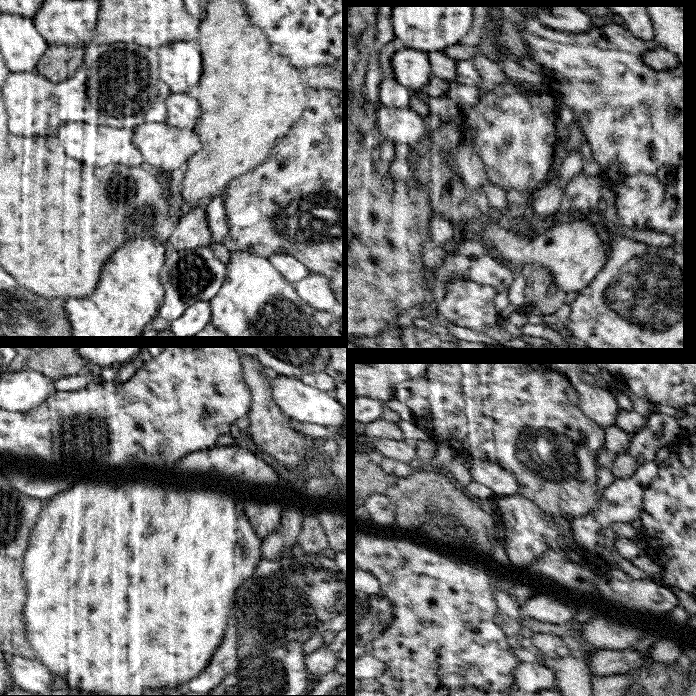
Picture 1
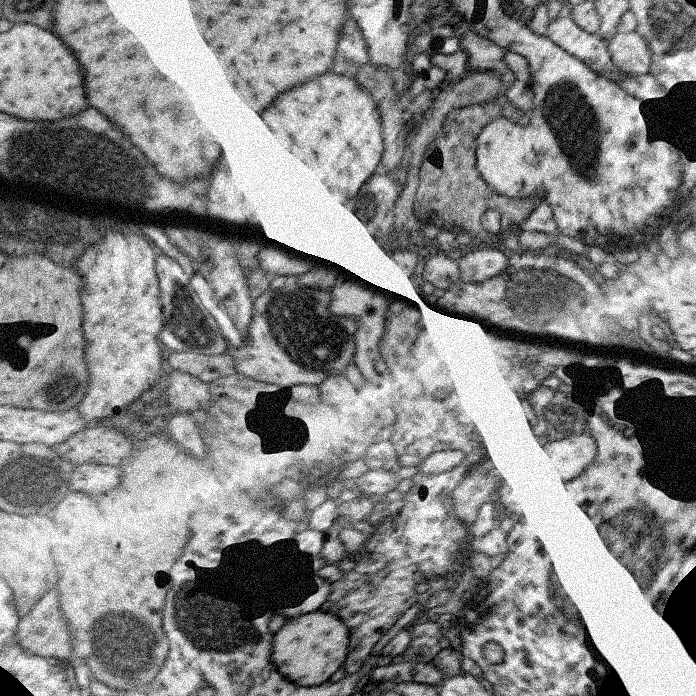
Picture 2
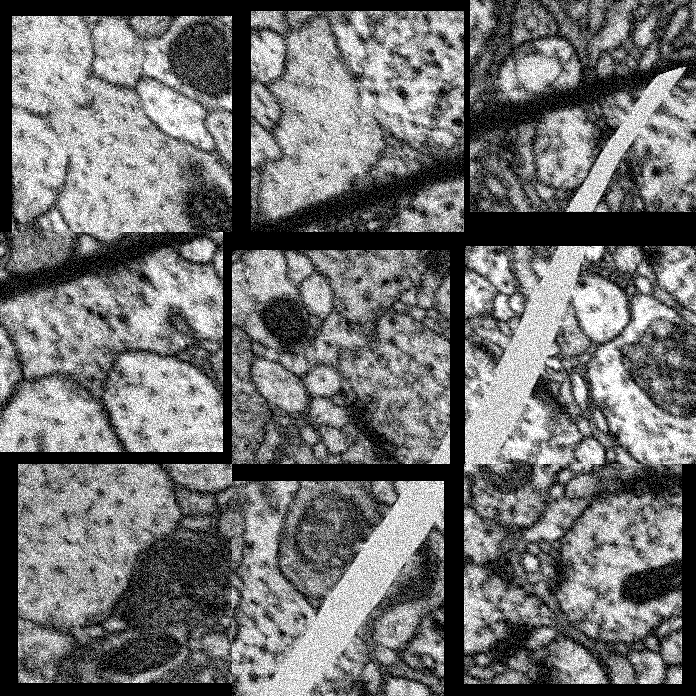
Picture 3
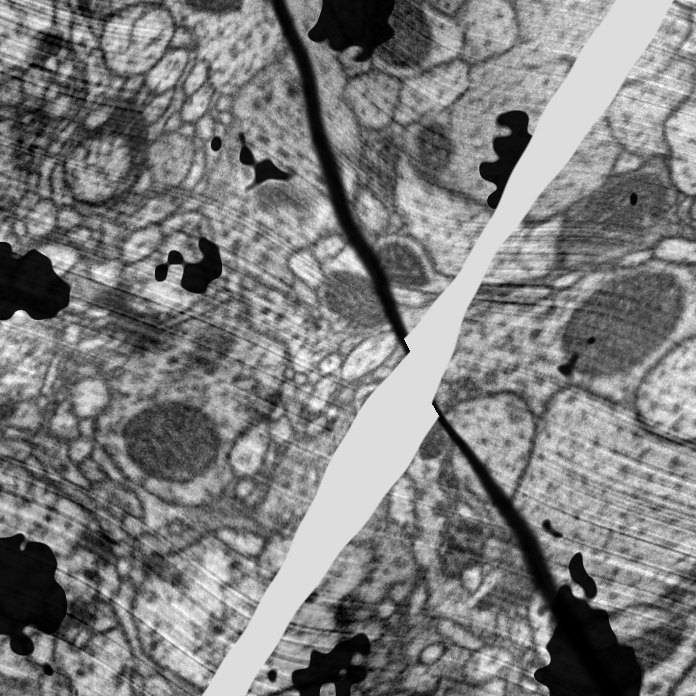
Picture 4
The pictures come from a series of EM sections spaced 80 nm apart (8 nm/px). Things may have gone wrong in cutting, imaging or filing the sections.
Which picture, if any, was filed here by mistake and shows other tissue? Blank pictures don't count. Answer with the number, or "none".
none

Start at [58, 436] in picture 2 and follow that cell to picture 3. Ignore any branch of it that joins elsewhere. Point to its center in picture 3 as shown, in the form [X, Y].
[176, 113]

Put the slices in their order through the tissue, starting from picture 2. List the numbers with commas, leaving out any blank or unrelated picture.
2, 4, 1, 3

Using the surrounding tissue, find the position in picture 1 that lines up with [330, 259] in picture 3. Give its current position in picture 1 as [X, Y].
[317, 263]

